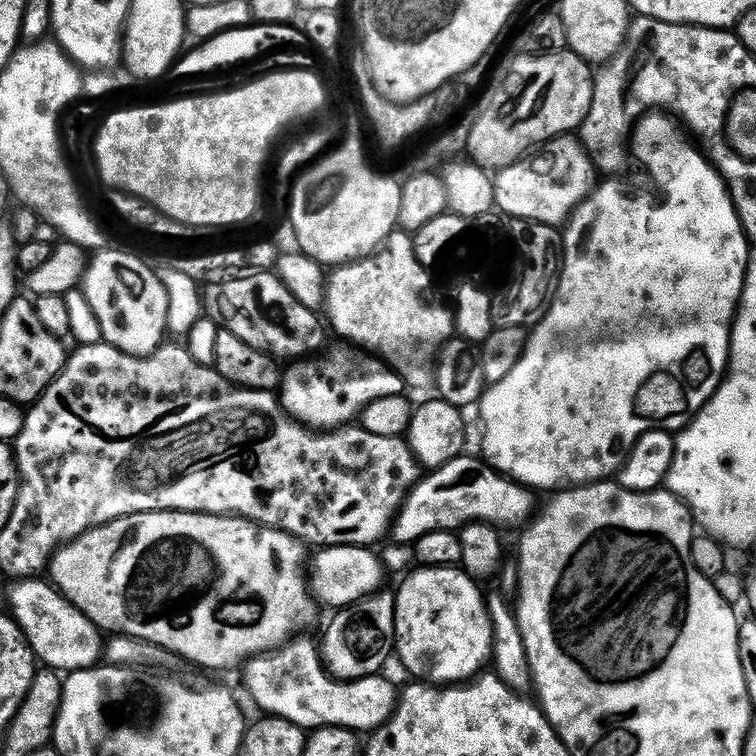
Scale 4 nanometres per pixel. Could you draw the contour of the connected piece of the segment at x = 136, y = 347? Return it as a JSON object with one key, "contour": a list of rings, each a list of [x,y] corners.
{"contour":[[[111,250],[97,251],[91,257],[84,273],[82,291],[86,302],[90,302],[90,310],[98,317],[104,335],[103,343],[112,344],[116,348],[131,356],[148,356],[155,348],[165,343],[167,324],[168,294],[166,286],[157,276],[157,269],[139,260],[132,252],[110,252]]]}

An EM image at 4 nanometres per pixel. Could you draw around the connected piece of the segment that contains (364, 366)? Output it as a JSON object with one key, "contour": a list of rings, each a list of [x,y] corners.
{"contour":[[[359,346],[344,347],[348,348],[330,349],[331,347],[329,347],[327,351],[315,358],[304,358],[293,363],[296,365],[289,372],[287,369],[283,373],[282,387],[278,392],[280,402],[287,409],[289,415],[314,430],[334,430],[339,426],[351,425],[370,402],[383,396],[398,396],[405,391],[404,380],[393,368],[388,367],[379,356],[365,352]]]}

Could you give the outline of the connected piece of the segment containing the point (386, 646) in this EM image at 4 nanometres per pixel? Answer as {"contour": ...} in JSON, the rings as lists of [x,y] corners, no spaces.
{"contour":[[[377,590],[339,609],[328,624],[322,640],[325,668],[338,680],[357,680],[383,673],[384,663],[393,659],[396,642],[396,592]]]}

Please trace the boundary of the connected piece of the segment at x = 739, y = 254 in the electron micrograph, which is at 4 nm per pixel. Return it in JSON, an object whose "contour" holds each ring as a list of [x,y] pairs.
{"contour":[[[653,110],[639,117],[630,144],[635,151],[636,148],[640,151],[640,160],[645,170],[656,175],[656,184],[664,196],[639,196],[634,189],[616,180],[620,178],[608,178],[605,184],[597,183],[593,187],[587,200],[576,207],[567,221],[560,285],[546,318],[542,318],[542,322],[531,329],[528,345],[524,348],[518,366],[514,366],[514,370],[510,370],[502,382],[491,385],[479,401],[479,422],[484,429],[482,452],[487,463],[529,489],[560,490],[565,486],[594,484],[615,477],[624,465],[629,450],[636,445],[642,434],[657,430],[675,434],[687,428],[692,418],[701,412],[710,397],[720,389],[720,381],[727,373],[728,351],[732,345],[732,320],[740,306],[744,279],[748,277],[750,241],[724,176],[699,147],[696,149],[692,145],[691,138],[684,130],[685,125],[675,115],[664,110]]]}

